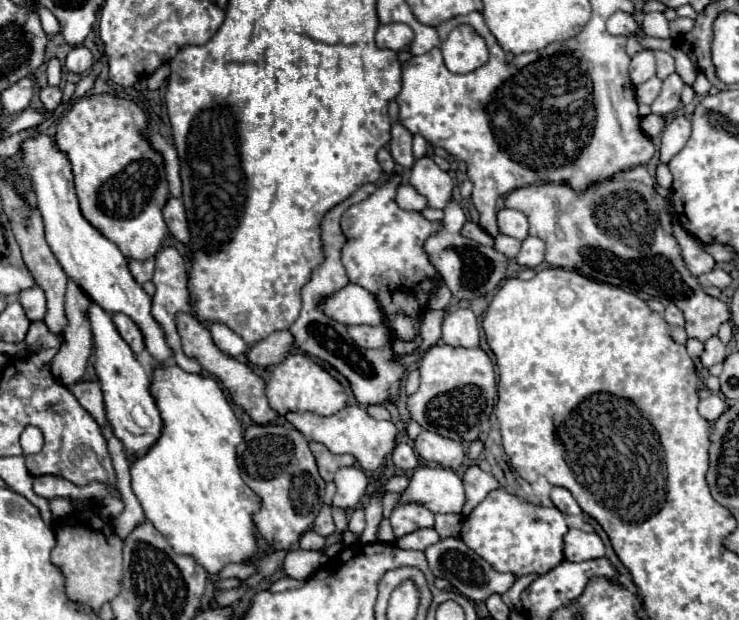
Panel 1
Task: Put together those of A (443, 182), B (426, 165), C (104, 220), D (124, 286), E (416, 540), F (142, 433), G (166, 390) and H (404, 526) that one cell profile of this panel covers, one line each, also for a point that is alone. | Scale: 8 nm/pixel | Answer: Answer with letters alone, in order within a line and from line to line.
A B
C
D
E
F
G
H

